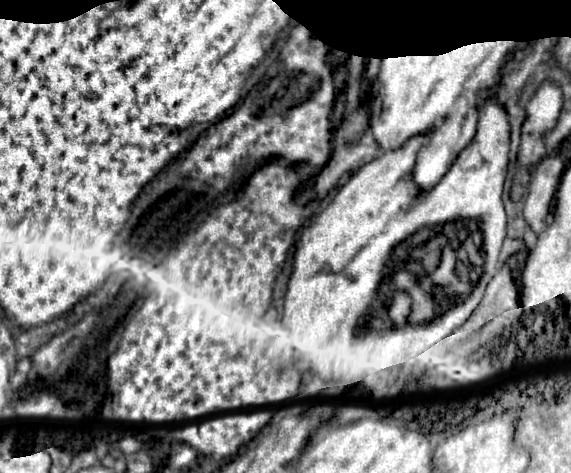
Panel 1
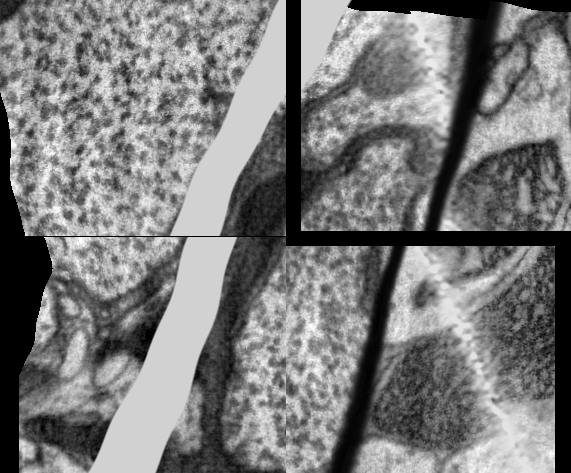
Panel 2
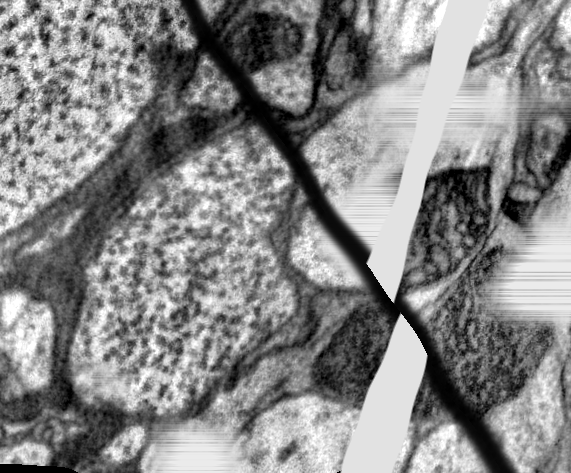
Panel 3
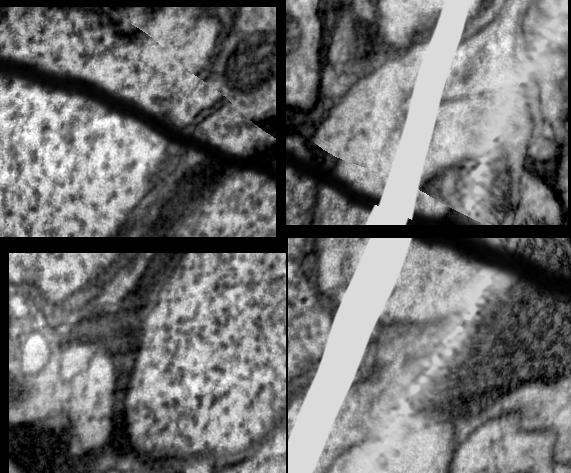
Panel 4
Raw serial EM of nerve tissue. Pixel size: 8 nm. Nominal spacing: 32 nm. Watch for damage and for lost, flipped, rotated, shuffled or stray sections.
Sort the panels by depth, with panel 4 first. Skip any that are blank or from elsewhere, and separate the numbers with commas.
4, 3, 2, 1

